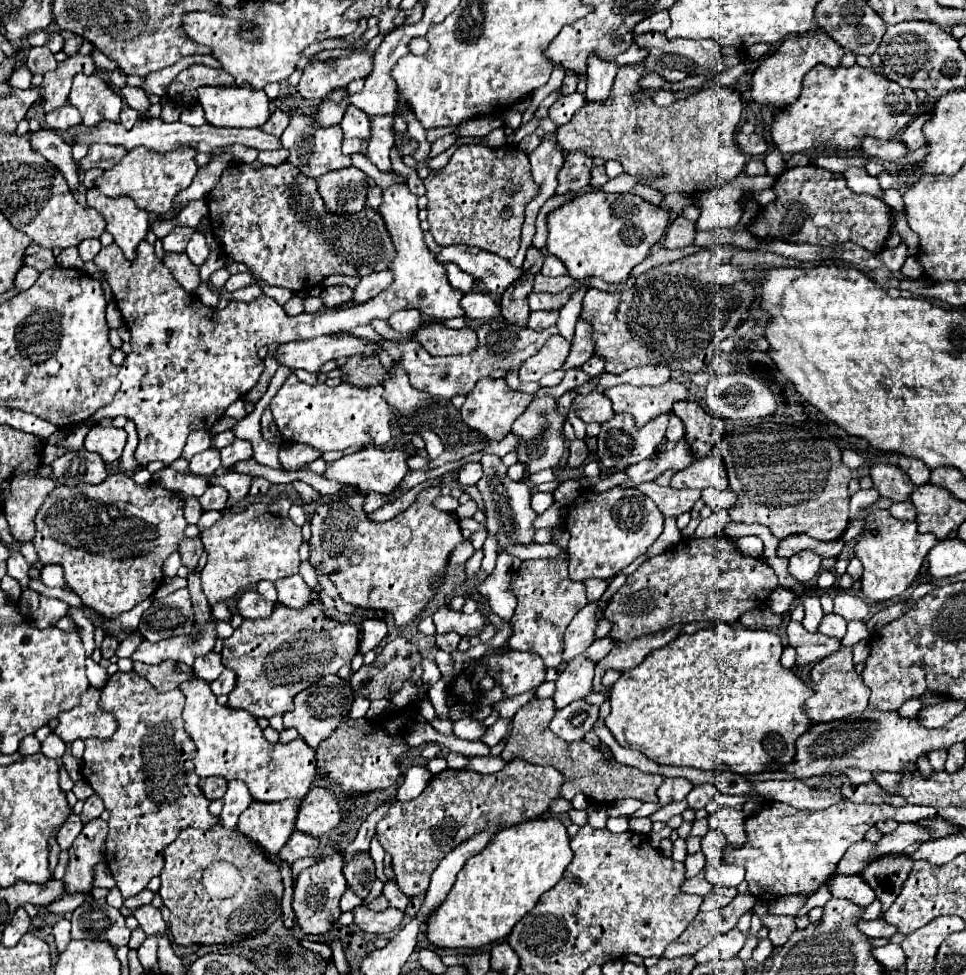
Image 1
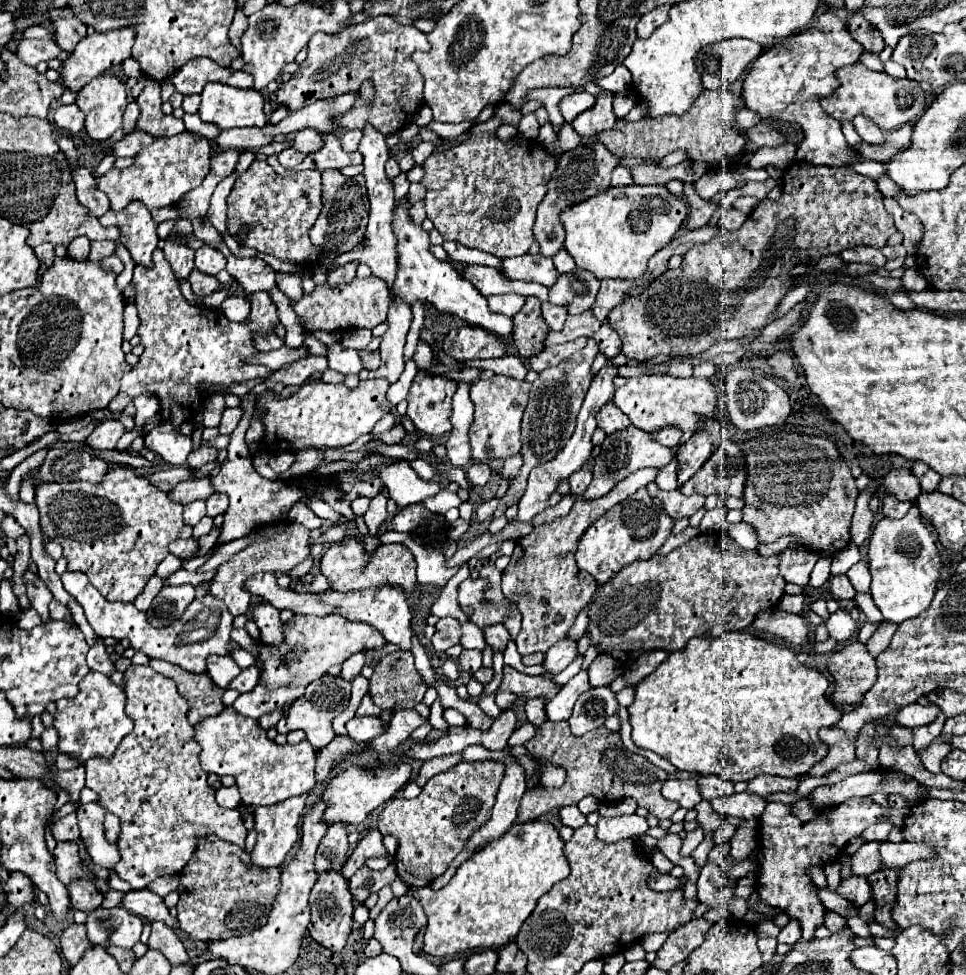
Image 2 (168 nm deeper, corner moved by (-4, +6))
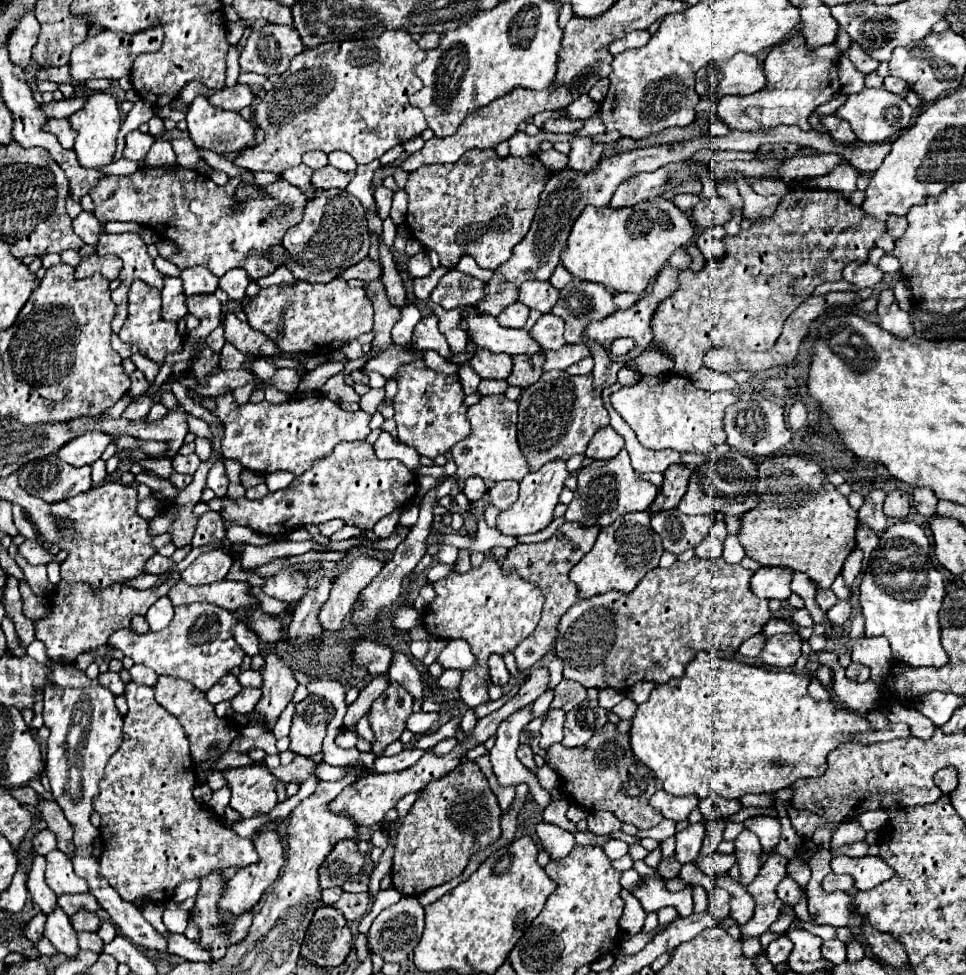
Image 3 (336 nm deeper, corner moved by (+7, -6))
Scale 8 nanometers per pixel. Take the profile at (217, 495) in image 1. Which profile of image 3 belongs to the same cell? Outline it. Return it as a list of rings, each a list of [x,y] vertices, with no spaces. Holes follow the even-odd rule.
[[[206,512],[198,520],[196,534],[192,538],[192,546],[204,546],[214,540],[224,540],[226,538],[226,528],[222,522],[222,516],[218,512]]]

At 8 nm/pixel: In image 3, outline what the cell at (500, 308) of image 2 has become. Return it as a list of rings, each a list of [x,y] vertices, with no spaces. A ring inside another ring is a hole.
[[[516,302],[510,308],[506,308],[504,314],[498,316],[498,324],[504,328],[524,328],[528,316],[530,316],[530,310],[524,304]]]

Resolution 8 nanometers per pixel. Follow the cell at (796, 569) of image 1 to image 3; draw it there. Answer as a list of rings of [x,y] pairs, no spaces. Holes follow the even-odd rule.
[[[762,566],[752,578],[750,578],[750,590],[760,596],[760,598],[776,598],[776,600],[786,600],[792,590],[790,590],[790,580],[792,580],[792,570],[790,568],[768,568]]]

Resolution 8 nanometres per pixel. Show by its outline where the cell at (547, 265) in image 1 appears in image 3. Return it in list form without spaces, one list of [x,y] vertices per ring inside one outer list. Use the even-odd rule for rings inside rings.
[[[560,264],[560,266],[556,268],[556,272],[552,274],[552,278],[550,278],[550,284],[552,284],[554,288],[562,290],[562,288],[564,288],[564,286],[566,286],[570,280],[572,280],[572,274],[570,274],[570,272],[568,272],[568,270],[566,270],[566,268]]]

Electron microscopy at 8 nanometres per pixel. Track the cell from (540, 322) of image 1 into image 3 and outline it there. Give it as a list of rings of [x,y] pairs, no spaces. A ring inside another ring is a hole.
[[[544,314],[534,324],[532,338],[540,342],[544,350],[558,350],[564,344],[564,320],[552,314]]]

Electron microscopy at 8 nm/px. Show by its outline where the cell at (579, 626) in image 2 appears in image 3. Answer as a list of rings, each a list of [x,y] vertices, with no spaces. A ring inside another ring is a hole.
[[[552,660],[550,662],[550,668],[548,668],[548,672],[550,672],[550,682],[548,682],[548,690],[554,690],[560,682],[562,682],[562,664],[560,664],[560,660]]]

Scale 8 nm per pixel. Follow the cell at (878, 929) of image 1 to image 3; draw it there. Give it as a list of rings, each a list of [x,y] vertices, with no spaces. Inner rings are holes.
[[[786,876],[786,878],[778,884],[776,894],[778,894],[778,898],[780,898],[782,902],[788,902],[788,904],[796,904],[796,902],[800,900],[800,896],[802,896],[798,882],[792,880],[790,876]]]

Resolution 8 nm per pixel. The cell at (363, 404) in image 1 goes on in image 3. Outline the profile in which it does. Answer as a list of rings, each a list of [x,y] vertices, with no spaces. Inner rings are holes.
[[[232,392],[220,394],[214,400],[216,408],[212,414],[218,416],[224,426],[220,440],[222,456],[228,460],[238,460],[246,470],[258,474],[282,470],[300,476],[316,458],[332,452],[336,444],[344,440],[364,440],[370,434],[370,414],[362,410],[346,412],[320,392],[316,392],[316,396],[290,398],[284,404],[270,404],[266,400],[258,404],[236,404]]]

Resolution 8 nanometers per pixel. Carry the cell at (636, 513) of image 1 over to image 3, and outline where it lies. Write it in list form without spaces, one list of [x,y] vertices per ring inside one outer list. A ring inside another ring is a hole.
[[[630,512],[628,516],[620,516],[616,524],[604,528],[604,532],[598,534],[594,548],[570,570],[570,580],[578,588],[578,598],[592,598],[608,590],[628,594],[636,588],[636,584],[644,578],[648,570],[658,566],[662,552],[664,548],[660,536],[650,526],[650,514]]]

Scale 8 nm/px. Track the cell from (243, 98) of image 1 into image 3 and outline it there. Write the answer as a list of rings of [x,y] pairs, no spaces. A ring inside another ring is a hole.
[[[196,98],[188,112],[186,112],[186,122],[188,122],[188,134],[192,142],[202,148],[202,150],[212,150],[216,154],[228,154],[228,152],[238,152],[254,142],[254,126],[244,120],[238,112],[224,112],[220,108],[212,108],[206,98]]]

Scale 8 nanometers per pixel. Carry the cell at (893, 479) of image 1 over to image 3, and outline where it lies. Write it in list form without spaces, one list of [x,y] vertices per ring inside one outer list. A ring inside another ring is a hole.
[[[892,490],[886,496],[884,502],[884,514],[888,518],[896,518],[896,520],[904,520],[910,514],[910,496],[902,490]]]

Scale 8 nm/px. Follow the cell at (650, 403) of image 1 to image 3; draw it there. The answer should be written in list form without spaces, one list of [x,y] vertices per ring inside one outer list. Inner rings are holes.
[[[676,372],[662,376],[642,376],[636,384],[626,386],[612,394],[614,410],[624,418],[624,422],[634,430],[636,438],[644,448],[650,450],[666,450],[672,448],[676,452],[692,452],[692,454],[710,454],[716,446],[726,442],[726,432],[722,428],[724,412],[730,404],[738,402],[734,392],[706,392],[692,384],[688,376],[680,376]]]

